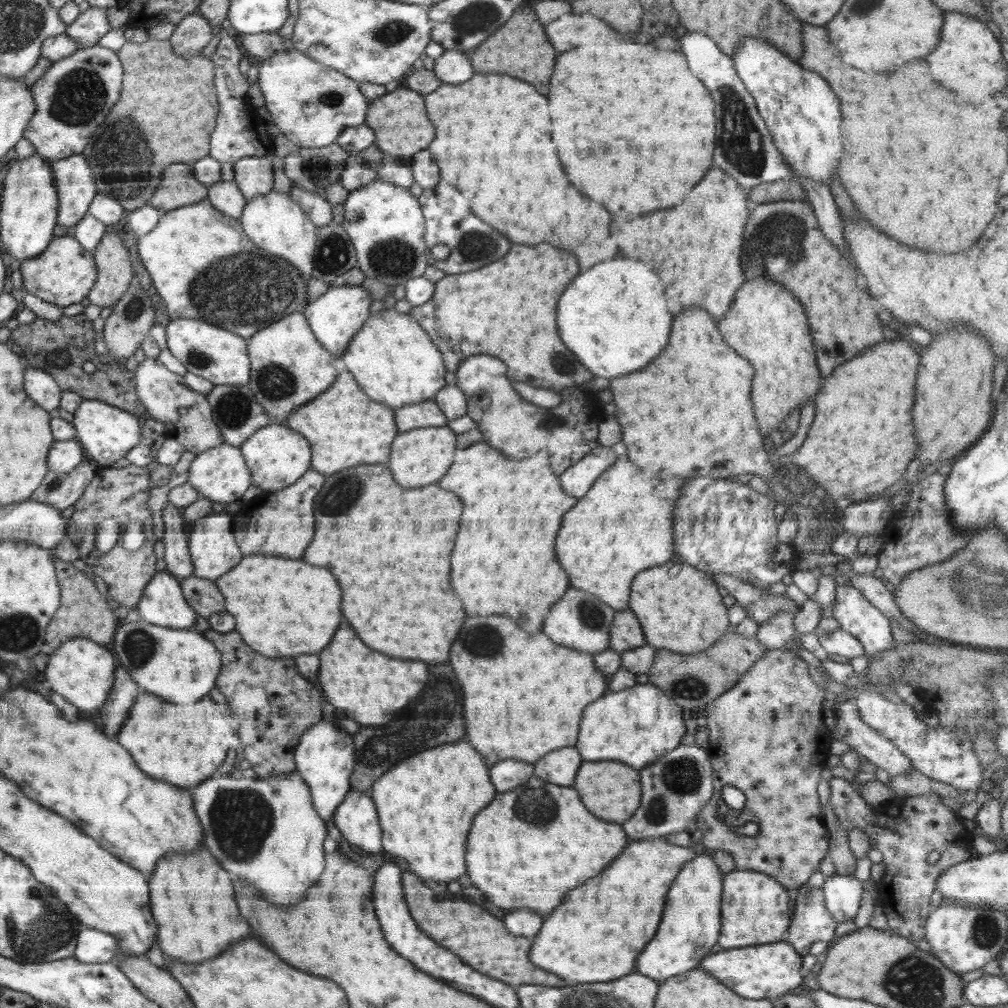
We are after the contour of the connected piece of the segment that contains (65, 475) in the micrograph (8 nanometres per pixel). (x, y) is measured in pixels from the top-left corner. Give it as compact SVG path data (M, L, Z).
M93 459L82 462L70 472L52 472L41 482L32 498L49 504L60 511L73 505L85 491L88 483L98 471L98 464Z

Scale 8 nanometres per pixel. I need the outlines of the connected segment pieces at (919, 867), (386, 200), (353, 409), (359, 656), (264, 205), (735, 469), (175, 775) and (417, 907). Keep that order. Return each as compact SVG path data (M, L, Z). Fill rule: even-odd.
M834 777L828 781L830 790L828 803L840 820L840 826L848 832L853 828L863 830L863 833L873 844L873 848L879 850L884 856L884 864L887 866L885 875L876 882L875 888L879 894L877 903L883 908L886 915L888 929L912 942L925 939L926 918L934 909L930 905L930 896L935 890L938 877L944 874L947 868L978 856L978 854L973 855L971 853L970 842L972 842L972 838L960 838L966 834L966 830L964 830L965 826L961 823L956 808L936 793L925 793L922 796L906 799L905 805L900 806L900 814L898 815L896 812L892 816L890 802L883 807L872 807L865 802L847 780ZM932 850L940 853L940 858L936 860L936 864L928 864L927 862L928 853Z
M377 177L370 184L350 192L343 206L345 213L341 226L352 241L357 254L357 267L365 274L367 282L374 280L383 282L387 286L398 286L425 273L430 265L428 261L430 253L424 240L423 210L408 188L396 186Z
M350 371L339 374L330 388L319 394L318 398L293 410L286 422L290 429L297 431L310 443L311 466L326 476L358 465L388 462L391 444L399 433L395 421L395 409L368 398Z
M344 620L332 642L320 652L317 684L334 708L344 710L346 718L362 722L362 726L386 724L394 712L410 704L428 680L428 664L412 660L396 660L370 650L360 642L354 628Z
M271 190L268 194L247 201L238 220L242 225L242 231L258 248L284 258L294 268L298 268L302 278L310 278L318 228L289 193Z
M700 308L684 310L672 324L666 350L668 348L672 348L676 354L662 352L644 370L610 379L609 390L612 391L616 410L620 412L618 422L622 426L621 441L627 446L624 457L644 472L660 479L674 476L728 479L736 478L738 474L752 473L763 478L769 486L769 495L778 504L800 502L782 485L779 471L774 470L775 459L770 460L764 449L763 436L759 433L750 402L750 382L754 368L722 340L716 324L712 322L712 316Z
M140 694L136 703L129 710L129 716L118 731L116 740L126 750L138 758L138 766L146 770L146 774L154 779L164 779L178 787L192 789L202 781L215 776L219 766L228 758L228 746L238 734L239 720L232 716L227 704L216 704L210 696L206 695L200 701L190 704L170 704L154 694Z
M403 871L401 881L409 913L417 922L418 928L433 938L434 942L458 955L462 962L466 962L474 970L478 970L478 972L482 970L482 974L498 978L500 982L506 982L514 988L526 983L542 986L566 986L566 982L562 982L562 978L558 978L556 974L552 974L548 970L534 966L529 961L528 952L534 938L516 938L516 936L508 934L500 920L496 920L494 916L490 916L486 910L482 910L476 904L440 900L440 906L438 906L438 894L432 892L432 889L412 872Z

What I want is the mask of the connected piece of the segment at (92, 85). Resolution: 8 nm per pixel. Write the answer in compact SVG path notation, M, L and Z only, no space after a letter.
M94 45L90 48L80 48L74 54L62 60L53 62L44 75L34 82L32 95L37 100L38 110L30 121L29 128L24 132L24 138L35 147L35 153L45 156L46 160L60 161L80 154L90 138L96 132L96 126L104 122L114 102L120 98L122 88L122 66L116 58L116 52L110 48Z

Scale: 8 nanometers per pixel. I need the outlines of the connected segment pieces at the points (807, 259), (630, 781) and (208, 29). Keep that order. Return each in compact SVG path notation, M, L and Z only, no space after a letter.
M782 200L752 205L739 259L747 280L768 276L794 292L802 302L814 332L812 338L822 376L830 376L836 366L884 341L877 303L862 289L862 279L854 263L850 262L850 266L850 258L844 258L841 250L822 234L808 201Z
M586 762L576 774L574 788L578 790L584 806L598 818L624 822L640 806L640 776L638 770L622 762Z
M194 12L180 21L169 38L173 50L184 58L200 53L212 40L213 27L200 13Z

